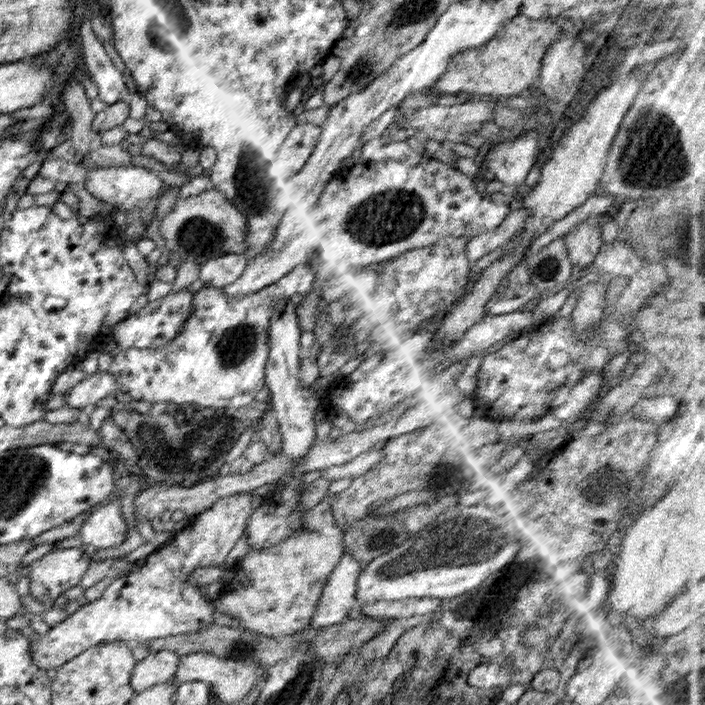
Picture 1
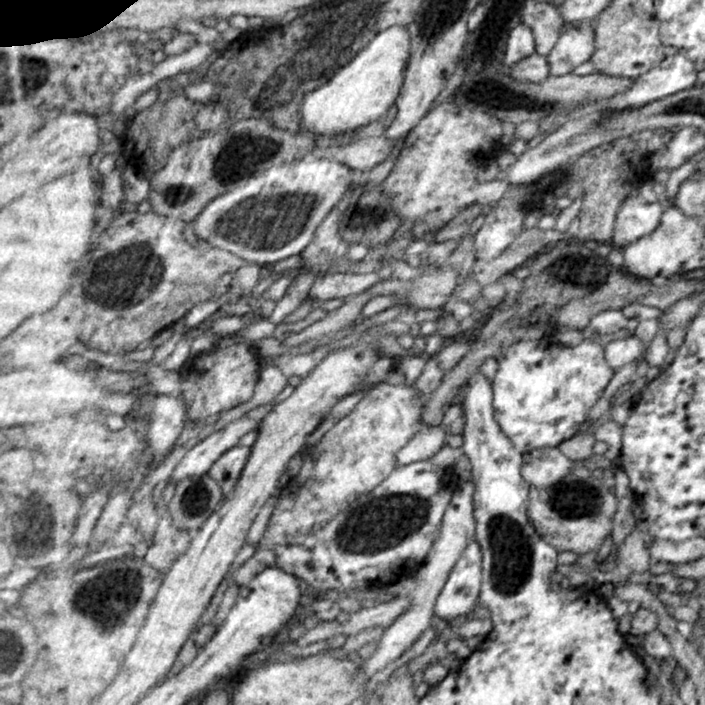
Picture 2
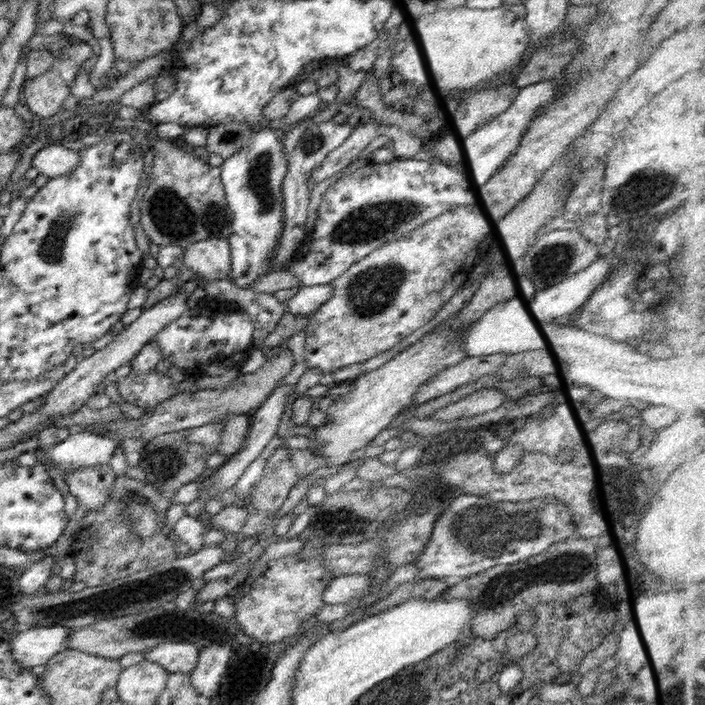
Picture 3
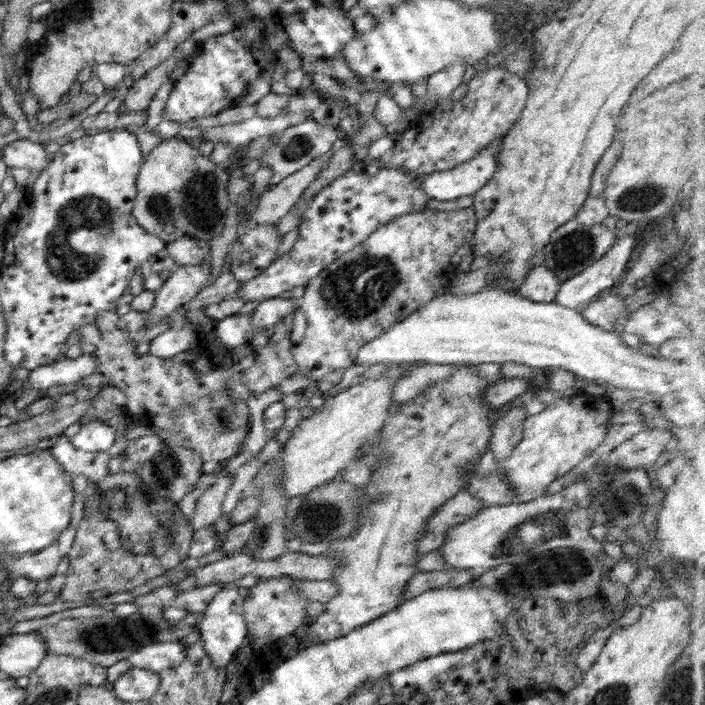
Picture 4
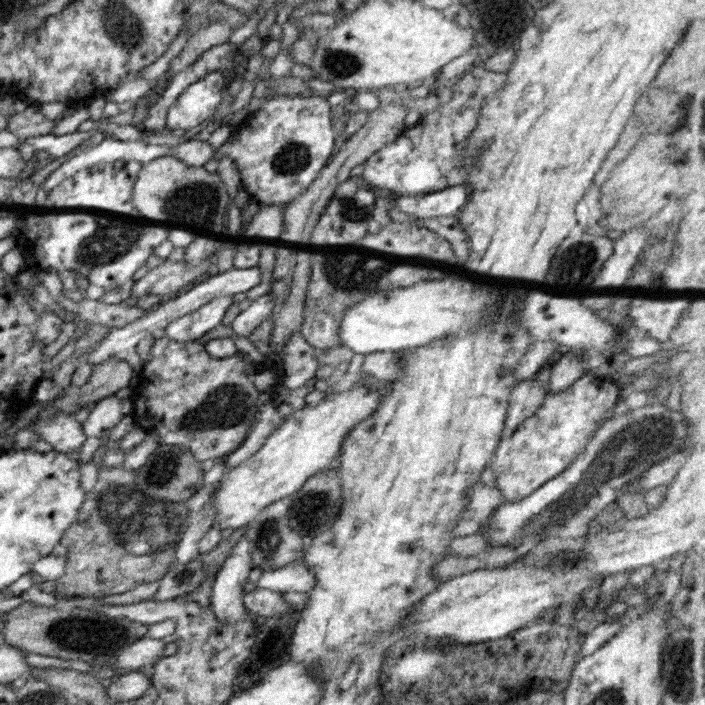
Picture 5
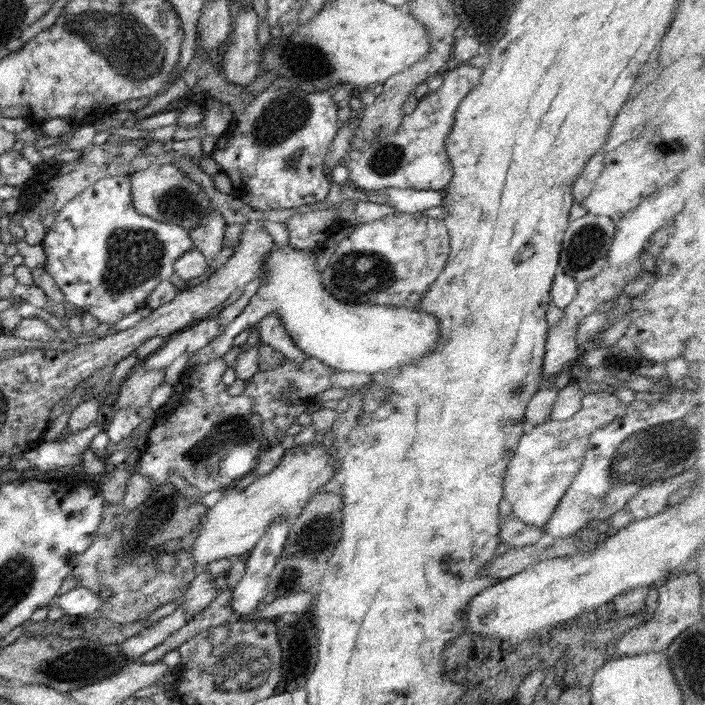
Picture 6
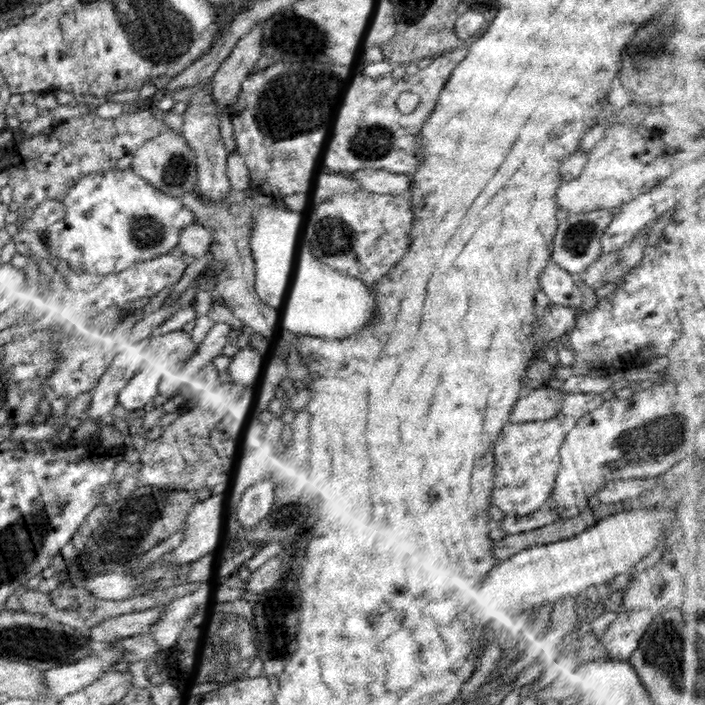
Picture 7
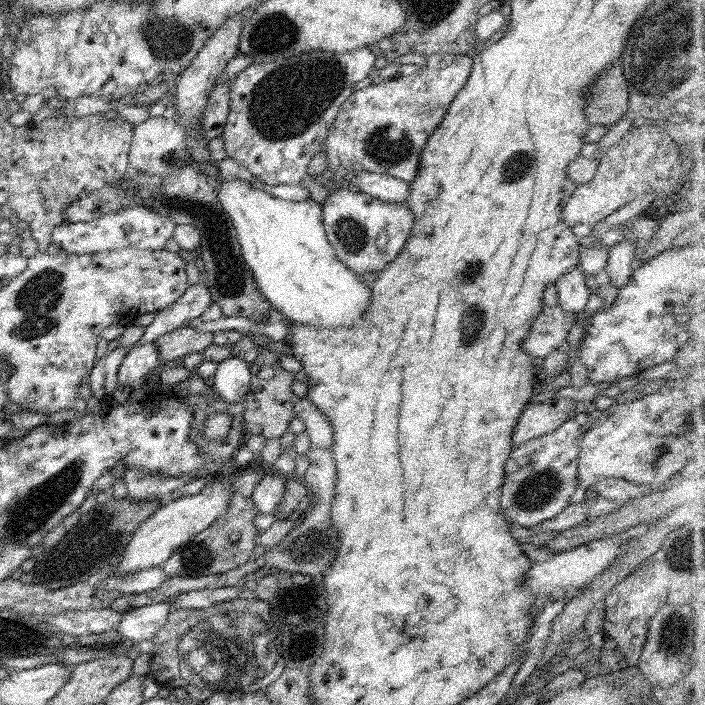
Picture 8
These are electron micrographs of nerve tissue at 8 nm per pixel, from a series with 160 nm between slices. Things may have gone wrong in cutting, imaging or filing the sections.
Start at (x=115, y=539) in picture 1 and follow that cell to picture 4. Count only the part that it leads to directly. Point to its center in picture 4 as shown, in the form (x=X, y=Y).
(x=95, y=468)

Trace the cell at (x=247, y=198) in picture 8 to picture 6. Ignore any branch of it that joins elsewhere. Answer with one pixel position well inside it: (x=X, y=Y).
(x=356, y=337)

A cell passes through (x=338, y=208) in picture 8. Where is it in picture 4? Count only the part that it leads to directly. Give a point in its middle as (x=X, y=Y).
(x=406, y=263)

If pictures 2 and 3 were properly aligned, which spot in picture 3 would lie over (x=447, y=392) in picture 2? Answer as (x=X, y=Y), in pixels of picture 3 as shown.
(x=305, y=345)

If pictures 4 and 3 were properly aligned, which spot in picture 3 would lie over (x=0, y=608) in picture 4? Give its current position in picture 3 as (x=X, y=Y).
(x=1, y=608)

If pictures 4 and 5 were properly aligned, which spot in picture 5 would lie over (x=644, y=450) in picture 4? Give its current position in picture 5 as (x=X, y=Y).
(x=645, y=438)

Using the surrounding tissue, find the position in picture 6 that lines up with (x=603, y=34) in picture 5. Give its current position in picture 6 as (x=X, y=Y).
(x=594, y=30)

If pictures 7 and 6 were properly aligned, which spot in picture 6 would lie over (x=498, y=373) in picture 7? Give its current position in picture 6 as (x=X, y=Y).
(x=517, y=384)

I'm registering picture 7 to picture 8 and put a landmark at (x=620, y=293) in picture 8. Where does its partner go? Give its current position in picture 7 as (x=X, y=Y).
(x=609, y=288)

